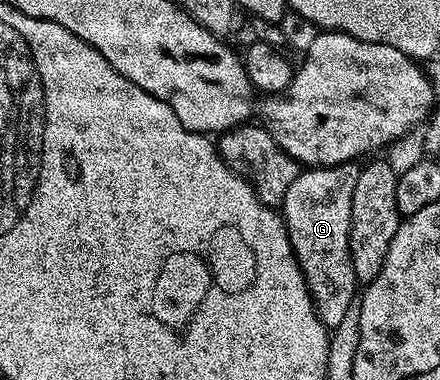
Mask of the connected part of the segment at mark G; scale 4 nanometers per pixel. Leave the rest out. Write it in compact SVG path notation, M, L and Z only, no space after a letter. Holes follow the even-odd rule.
M356 162L334 167L310 167L287 189L279 211L291 241L297 263L313 298L317 316L332 329L343 321L344 314L359 295L355 265L351 265L349 234L351 233L351 201L361 167ZM358 290L358 291L357 291ZM354 298L354 299L353 299Z

